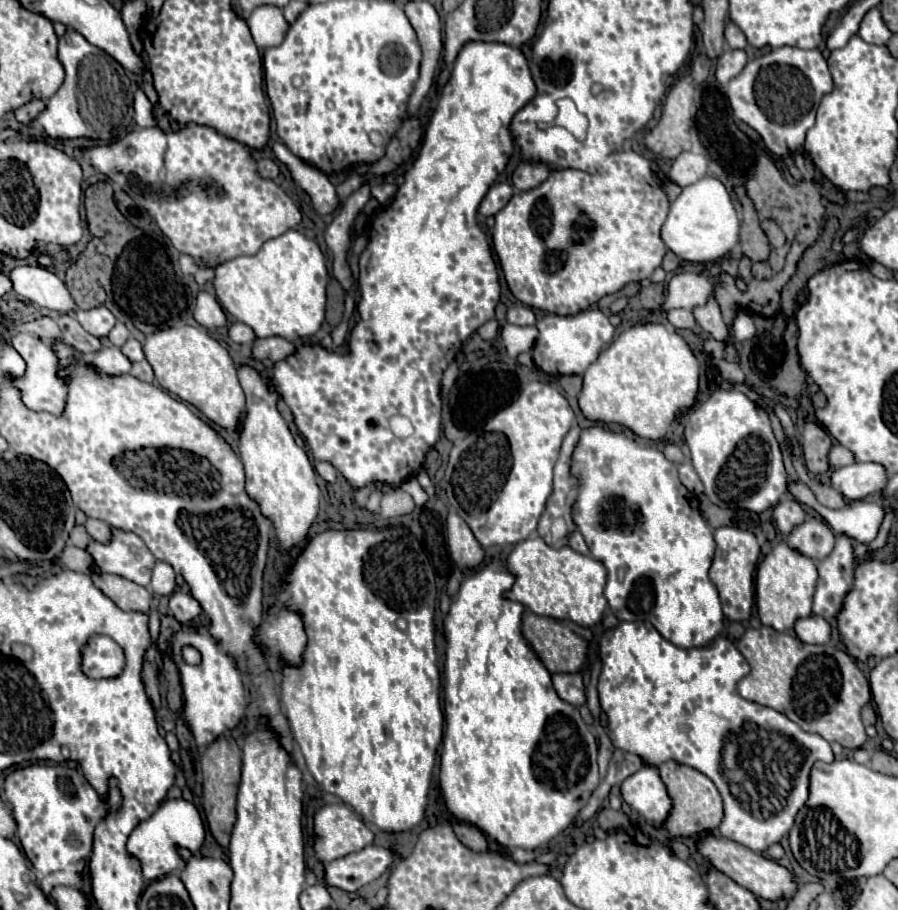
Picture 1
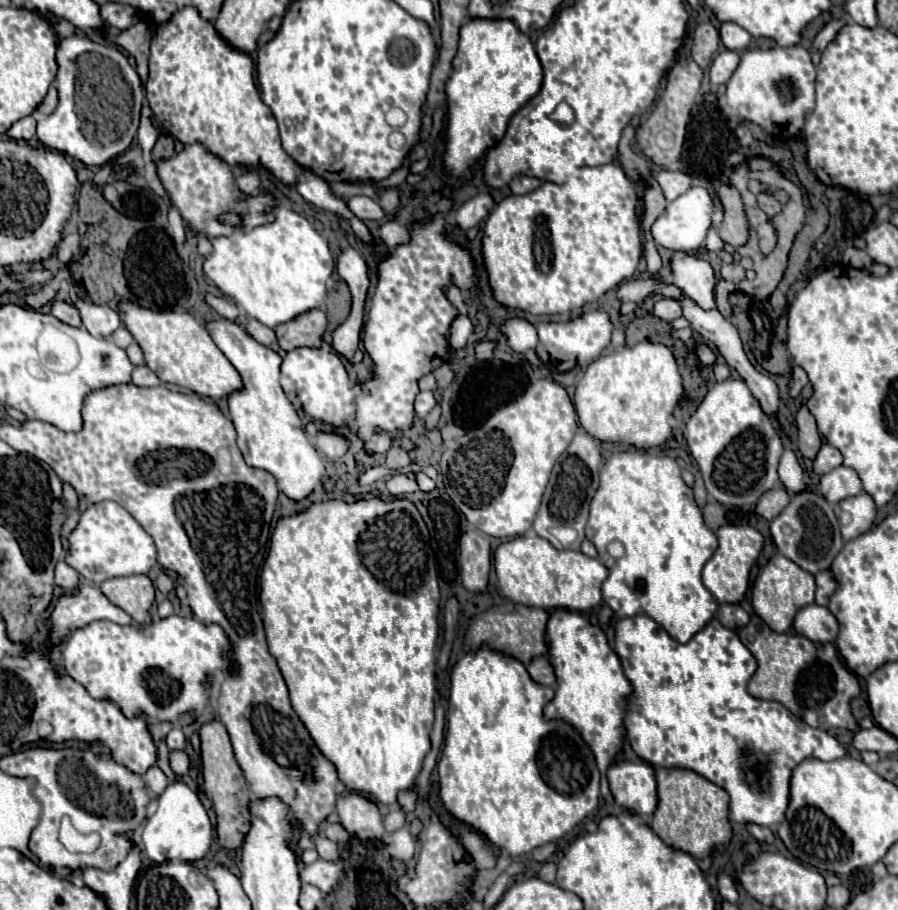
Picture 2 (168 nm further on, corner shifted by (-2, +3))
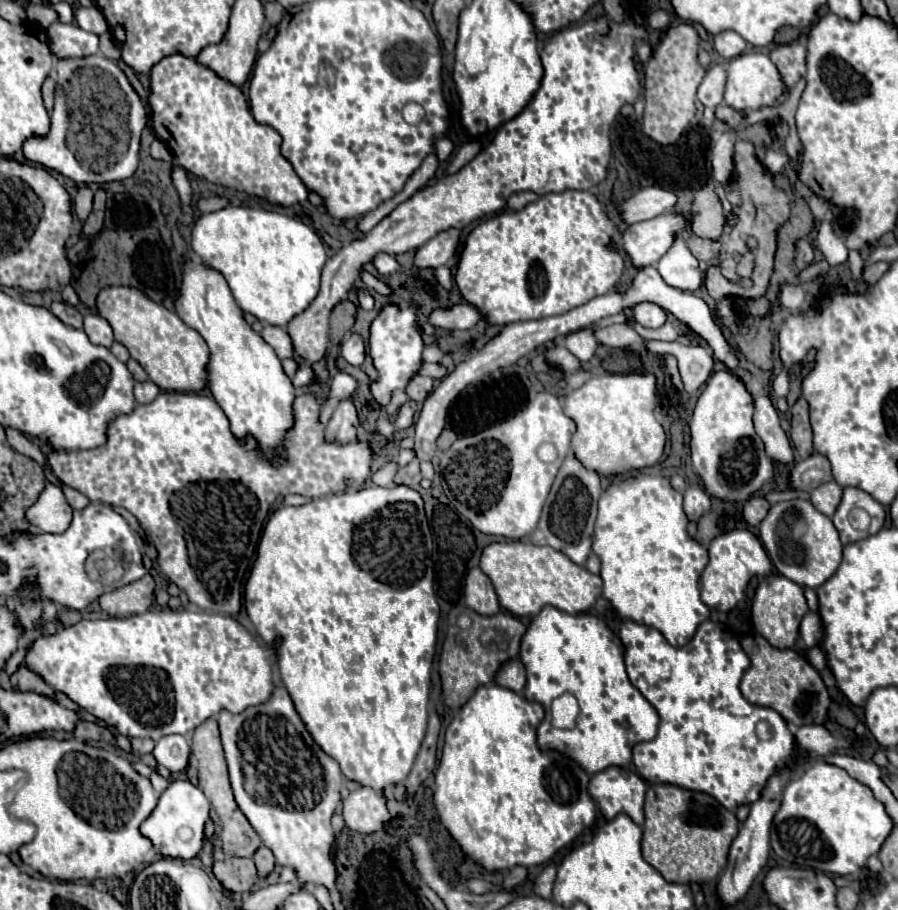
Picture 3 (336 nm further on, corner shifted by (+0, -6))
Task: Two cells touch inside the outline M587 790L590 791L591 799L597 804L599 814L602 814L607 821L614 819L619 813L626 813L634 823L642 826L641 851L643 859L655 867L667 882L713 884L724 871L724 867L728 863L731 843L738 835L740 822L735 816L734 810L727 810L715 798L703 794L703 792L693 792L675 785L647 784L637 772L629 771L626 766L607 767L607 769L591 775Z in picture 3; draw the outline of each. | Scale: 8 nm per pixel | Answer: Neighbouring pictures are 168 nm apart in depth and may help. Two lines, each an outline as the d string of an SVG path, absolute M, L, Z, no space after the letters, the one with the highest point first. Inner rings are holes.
M611 766L603 771L598 771L590 776L587 790L590 791L590 797L597 804L599 814L602 814L607 821L614 819L619 813L629 815L634 823L639 826L644 825L644 804L648 784L637 772L629 771L624 767Z
M665 783L648 784L644 804L641 851L643 859L655 867L669 883L692 884L715 883L726 863L731 843L738 835L740 822L734 810L727 810L721 803L703 794Z

